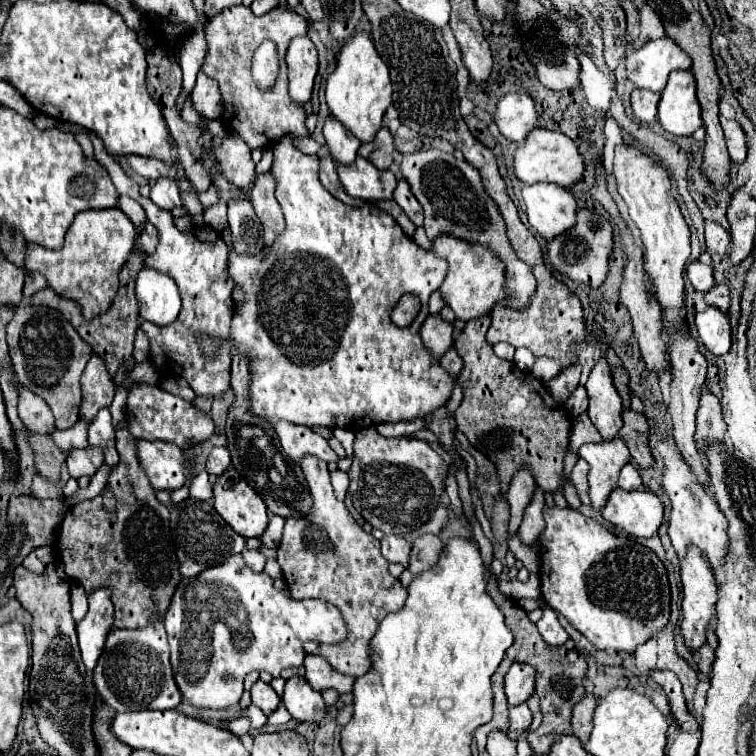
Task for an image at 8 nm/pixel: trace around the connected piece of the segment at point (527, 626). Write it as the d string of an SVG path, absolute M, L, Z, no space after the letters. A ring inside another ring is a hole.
M491 577L491 581L487 583L487 593L489 597L495 601L497 609L503 613L505 617L505 625L509 627L509 631L513 633L515 641L513 645L507 649L507 655L513 657L513 661L519 663L529 663L537 669L537 687L535 693L541 701L541 713L543 713L543 723L537 731L529 733L529 743L533 745L533 751L537 755L547 755L551 745L557 741L559 735L563 735L563 729L567 729L567 733L571 733L571 711L577 705L577 701L581 701L585 697L585 673L587 673L587 659L585 655L581 655L579 651L569 651L563 645L561 647L551 647L543 641L543 637L539 635L535 623L529 621L525 609L499 593L497 589L497 577Z

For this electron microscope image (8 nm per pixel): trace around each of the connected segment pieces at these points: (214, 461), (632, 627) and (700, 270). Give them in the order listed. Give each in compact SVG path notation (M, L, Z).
M215 447L207 459L207 473L213 473L213 475L221 475L231 463L231 457L229 457L229 451L225 447Z
M543 507L545 529L539 535L539 579L541 597L561 613L577 631L581 631L595 647L633 653L637 645L651 639L669 621L669 581L659 557L635 539L621 539L607 531L601 523L583 513L565 507Z
M693 261L687 265L687 271L685 271L687 279L691 281L691 285L697 289L697 291L703 291L707 293L713 285L715 285L715 279L713 279L713 269L711 265L703 263L703 261Z

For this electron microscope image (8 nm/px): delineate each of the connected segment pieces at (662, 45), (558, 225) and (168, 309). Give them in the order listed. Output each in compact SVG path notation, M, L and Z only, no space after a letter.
M671 37L647 41L627 55L627 73L635 87L663 91L673 69L689 69L691 59L681 51Z
M535 183L523 187L529 225L547 241L575 225L577 201L569 189L555 183Z
M151 267L141 269L137 277L139 315L155 325L169 325L177 319L181 297L173 279Z

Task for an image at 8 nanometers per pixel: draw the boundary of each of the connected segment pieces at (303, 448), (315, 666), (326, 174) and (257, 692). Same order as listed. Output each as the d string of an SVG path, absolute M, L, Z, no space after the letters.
M275 421L275 433L281 439L281 445L285 449L285 453L289 457L293 457L293 461L299 461L303 455L315 455L323 461L339 461L339 457L335 455L335 451L329 447L327 439L313 433L309 427L301 427L301 425L293 425L289 421Z
M305 655L303 667L305 667L305 677L309 685L317 691L335 689L339 693L349 693L353 689L355 677L333 671L333 667L319 655Z
M321 157L321 159L319 159L319 181L321 181L333 195L337 195L343 203L347 203L347 205L351 205L351 207L360 207L365 204L365 201L349 197L349 195L345 193L341 181L339 181L339 175L337 175L337 165L333 163L331 157Z
M261 679L251 687L251 703L257 705L265 715L271 715L277 705L281 703L279 695L273 691L273 687L269 683L263 683Z

